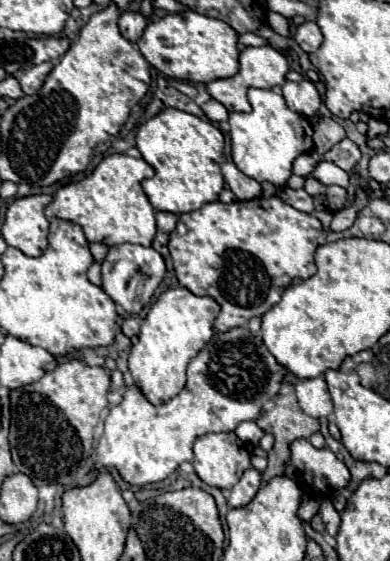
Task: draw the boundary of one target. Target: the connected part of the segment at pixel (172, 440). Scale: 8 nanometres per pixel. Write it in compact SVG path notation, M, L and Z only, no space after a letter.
M248 326L230 328L228 332L216 332L212 340L190 360L188 382L184 390L164 404L150 404L136 384L124 386L122 402L112 406L104 418L104 430L96 446L94 468L118 468L122 478L132 486L144 486L160 482L170 476L182 462L192 460L192 444L198 436L208 432L228 432L234 430L244 420L256 420L262 414L262 404L274 400L284 384L288 370L276 362L272 352L264 346L260 336L254 336Z

